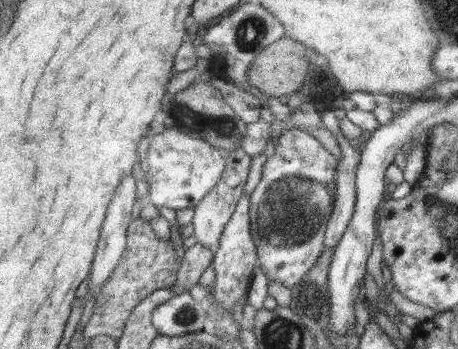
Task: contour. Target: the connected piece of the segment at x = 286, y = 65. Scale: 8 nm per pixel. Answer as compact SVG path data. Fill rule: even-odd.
M286 36L270 43L252 61L247 74L249 89L268 96L289 96L303 86L304 78L311 68L313 59L306 56L306 46Z

